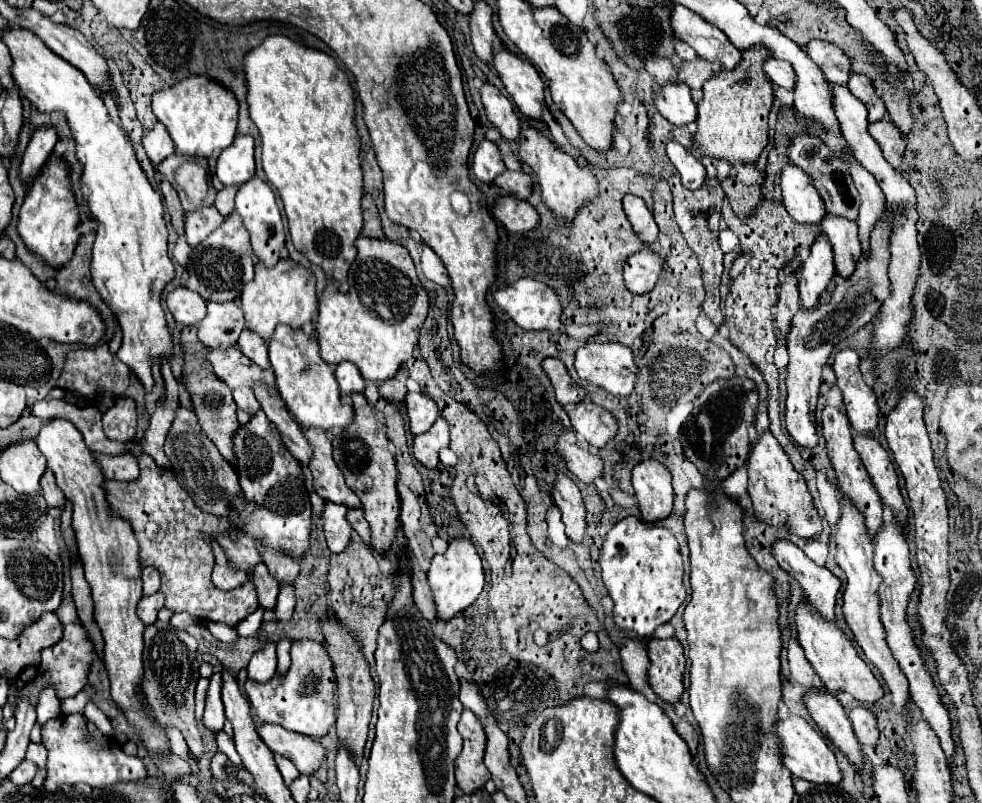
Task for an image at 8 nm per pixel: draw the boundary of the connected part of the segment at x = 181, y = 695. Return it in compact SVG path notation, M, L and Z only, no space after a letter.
M159 622L159 628L147 626L145 648L143 648L143 692L151 708L155 710L155 720L165 726L175 726L185 736L189 750L199 758L203 754L201 734L193 716L193 694L199 680L199 660L197 660L197 640L185 630L177 630Z

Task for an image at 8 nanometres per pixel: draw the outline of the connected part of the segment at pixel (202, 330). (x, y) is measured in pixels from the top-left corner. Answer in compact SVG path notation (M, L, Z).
M209 302L207 316L197 324L199 340L211 350L231 348L245 328L243 310L237 302Z

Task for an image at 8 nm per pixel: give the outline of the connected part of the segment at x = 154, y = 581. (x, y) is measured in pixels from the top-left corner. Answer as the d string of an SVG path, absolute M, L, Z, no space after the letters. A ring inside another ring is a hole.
M145 566L141 578L143 578L143 596L151 596L159 590L159 570L155 570L153 566Z

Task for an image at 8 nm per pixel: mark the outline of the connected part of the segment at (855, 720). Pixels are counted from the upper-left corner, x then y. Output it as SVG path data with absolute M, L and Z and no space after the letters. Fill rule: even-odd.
M863 706L853 708L849 712L849 720L851 720L855 736L857 736L857 740L861 744L871 744L871 746L877 744L877 740L879 740L877 720L875 720L875 716L867 708L863 708Z

